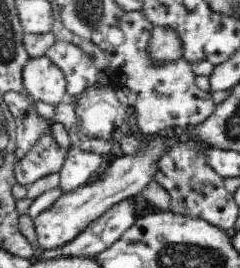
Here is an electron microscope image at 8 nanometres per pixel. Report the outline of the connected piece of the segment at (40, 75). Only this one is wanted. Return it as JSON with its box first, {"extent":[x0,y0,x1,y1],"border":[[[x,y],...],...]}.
{"extent":[23,55,67,104],"border":[[[46,55],[31,58],[23,70],[25,91],[33,100],[58,104],[67,99],[67,80],[62,69]]]}

